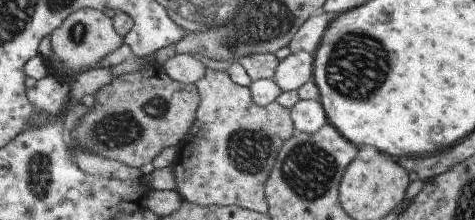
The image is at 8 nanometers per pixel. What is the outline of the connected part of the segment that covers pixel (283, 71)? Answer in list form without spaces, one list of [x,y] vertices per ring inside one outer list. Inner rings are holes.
[[[307,51],[290,54],[277,67],[273,80],[283,92],[299,90],[313,79],[315,74],[315,56]]]

